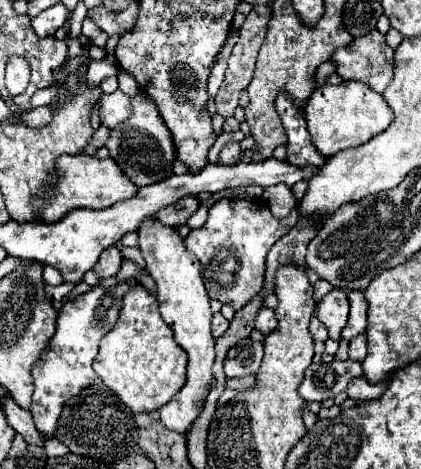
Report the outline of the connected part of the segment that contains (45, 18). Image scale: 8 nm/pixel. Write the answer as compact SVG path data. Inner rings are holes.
M56 3L54 7L44 9L40 15L34 17L32 27L42 37L52 37L70 17L70 9L66 9L62 3Z

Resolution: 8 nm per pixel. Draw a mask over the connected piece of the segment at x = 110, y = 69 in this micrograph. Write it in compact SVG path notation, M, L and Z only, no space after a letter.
M108 54L106 59L92 61L87 70L88 87L99 85L103 79L115 76L118 72L119 65L112 54Z

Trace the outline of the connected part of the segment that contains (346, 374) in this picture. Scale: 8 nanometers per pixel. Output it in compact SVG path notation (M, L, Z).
M332 361L332 363L312 363L306 369L304 381L298 389L302 399L308 401L326 401L336 397L346 389L346 385L362 375L362 365L354 361Z

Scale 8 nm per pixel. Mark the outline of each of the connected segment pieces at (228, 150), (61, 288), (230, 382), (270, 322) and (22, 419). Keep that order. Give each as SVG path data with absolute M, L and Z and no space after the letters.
M230 141L220 151L218 163L222 163L222 165L234 165L234 163L238 163L238 159L240 159L240 145L236 141Z
M62 283L62 285L58 285L58 287L46 285L46 297L48 297L50 301L60 301L60 299L64 299L66 295L70 295L70 291L72 291L74 287L76 287L74 283Z
M238 377L238 379L226 379L226 387L228 389L236 389L236 391L246 391L254 385L254 377Z
M262 307L262 309L258 311L258 317L256 317L254 327L256 327L260 333L264 333L264 335L268 335L270 331L274 331L274 327L276 327L274 311L268 309L268 307Z
M6 397L4 399L4 415L8 419L8 425L20 433L26 443L32 443L32 445L38 445L38 447L44 447L44 435L40 435L40 431L34 427L34 421L30 419L30 413L28 411L22 411L22 407L18 407L14 403L14 399Z

